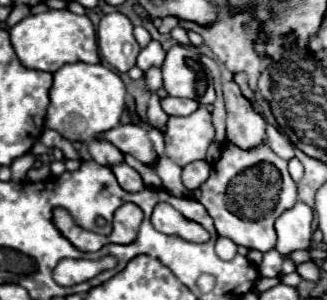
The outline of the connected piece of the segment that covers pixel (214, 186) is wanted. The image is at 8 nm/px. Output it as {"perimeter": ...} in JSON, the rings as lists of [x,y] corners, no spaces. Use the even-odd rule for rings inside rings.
{"perimeter":[[[267,141],[251,149],[225,143],[221,157],[211,167],[209,179],[199,189],[199,201],[213,217],[219,235],[229,237],[235,245],[263,253],[275,247],[277,233],[273,225],[277,217],[297,203],[297,185],[287,171],[287,161],[277,157]]]}

